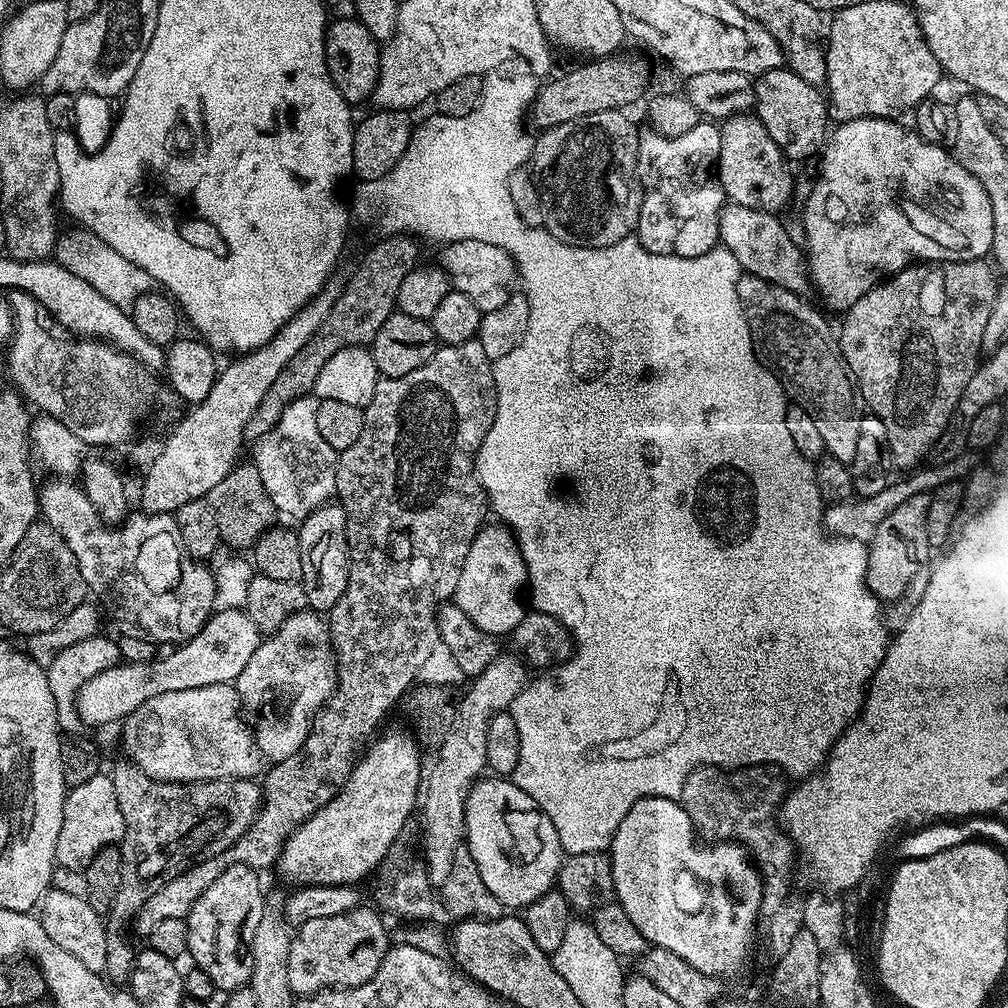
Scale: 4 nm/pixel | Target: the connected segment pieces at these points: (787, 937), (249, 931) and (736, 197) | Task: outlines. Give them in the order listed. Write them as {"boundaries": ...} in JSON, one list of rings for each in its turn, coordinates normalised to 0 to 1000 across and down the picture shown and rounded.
{"boundaries":[[[[749,758],[743,762],[703,762],[701,760],[688,764],[685,772],[677,780],[677,788],[674,795],[678,798],[681,808],[685,808],[685,815],[690,820],[690,828],[698,835],[729,835],[738,838],[750,863],[754,867],[754,873],[758,876],[758,886],[754,896],[754,909],[750,912],[752,929],[758,932],[758,937],[767,944],[767,949],[773,950],[780,946],[784,935],[788,935],[788,927],[792,927],[797,921],[798,894],[794,889],[786,886],[786,872],[790,869],[790,857],[792,861],[792,846],[786,832],[772,816],[774,799],[777,798],[780,789],[780,777],[777,769],[771,768],[765,761],[757,758]]],[[[234,858],[224,863],[209,879],[204,879],[200,891],[192,895],[187,908],[187,943],[189,955],[204,962],[219,985],[243,979],[250,970],[250,932],[260,903],[264,881],[258,878],[259,866],[253,861]]],[[[746,113],[723,115],[713,124],[713,129],[714,152],[710,158],[710,174],[714,177],[714,184],[719,195],[732,204],[744,204],[748,208],[773,211],[775,209],[773,206],[780,205],[782,197],[786,194],[786,171],[778,164],[780,156],[768,141],[768,137],[764,137],[764,133],[760,133],[756,121]]]]}

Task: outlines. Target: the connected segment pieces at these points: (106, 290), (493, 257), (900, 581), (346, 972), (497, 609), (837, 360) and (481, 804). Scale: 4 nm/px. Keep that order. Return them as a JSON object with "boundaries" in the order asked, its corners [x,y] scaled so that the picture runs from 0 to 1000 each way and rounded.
{"boundaries":[[[[74,229],[64,234],[63,231],[57,237],[54,251],[56,261],[69,268],[69,272],[77,272],[77,276],[81,276],[81,280],[89,280],[89,284],[93,284],[101,296],[124,308],[130,307],[131,301],[139,294],[152,289],[153,279],[149,272],[145,272],[145,268],[133,264],[133,260],[125,260],[117,248],[105,244],[105,240],[101,240],[92,230]]],[[[449,238],[438,246],[440,247],[437,250],[435,262],[444,273],[445,283],[451,289],[462,292],[462,296],[466,296],[466,300],[474,304],[477,312],[494,308],[494,304],[498,304],[498,300],[502,300],[502,296],[509,293],[510,283],[514,278],[512,262],[494,244],[486,244],[486,240],[473,238]]],[[[913,489],[895,498],[886,509],[867,528],[867,534],[861,538],[860,569],[861,583],[870,595],[887,597],[900,590],[903,577],[914,566],[915,556],[922,545],[919,530],[919,510],[922,504],[922,491]]],[[[358,899],[331,911],[311,911],[297,918],[288,935],[288,982],[295,989],[310,988],[323,980],[359,978],[383,950],[387,934],[381,913],[369,901]]],[[[495,519],[486,520],[477,523],[470,538],[466,538],[466,550],[462,550],[462,559],[459,560],[458,569],[454,573],[450,599],[457,603],[459,609],[474,624],[491,633],[498,633],[511,626],[522,608],[522,599],[520,602],[516,596],[516,586],[521,586],[524,566],[516,542],[507,527]]],[[[735,273],[730,281],[734,304],[738,309],[740,323],[746,332],[746,342],[750,344],[750,352],[758,362],[770,372],[772,379],[778,384],[779,394],[790,401],[804,415],[808,415],[808,423],[812,423],[812,431],[815,431],[818,449],[831,458],[844,461],[847,454],[847,442],[851,442],[851,419],[853,413],[849,409],[851,389],[847,384],[845,370],[837,361],[828,336],[821,334],[821,321],[791,291],[780,288],[771,282],[760,280],[751,274]]],[[[477,772],[468,779],[464,795],[462,796],[462,839],[466,843],[466,847],[470,851],[470,855],[474,855],[474,867],[478,867],[478,875],[482,875],[486,887],[490,887],[490,891],[494,891],[494,895],[498,895],[501,902],[519,903],[525,897],[529,897],[534,891],[538,891],[538,887],[549,884],[550,878],[553,876],[556,868],[556,859],[562,852],[560,840],[554,835],[554,823],[550,823],[550,815],[546,815],[546,812],[542,812],[542,808],[532,801],[530,792],[526,792],[526,788],[522,788],[522,784],[518,784],[512,779],[507,772]]]]}

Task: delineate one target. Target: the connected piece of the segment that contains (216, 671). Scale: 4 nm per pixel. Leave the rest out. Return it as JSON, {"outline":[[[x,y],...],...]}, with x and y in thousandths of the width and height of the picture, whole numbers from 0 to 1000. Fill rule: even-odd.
{"outline":[[[240,603],[219,604],[213,606],[200,621],[192,633],[188,633],[185,638],[172,642],[168,651],[154,653],[143,659],[129,659],[120,657],[109,665],[103,665],[101,669],[93,669],[75,693],[75,707],[79,710],[80,719],[86,718],[111,718],[122,715],[141,696],[153,692],[157,688],[169,688],[169,685],[192,685],[192,681],[212,681],[213,679],[230,679],[244,665],[244,657],[248,657],[248,652],[252,650],[252,645],[256,645],[260,634],[260,628],[252,617],[248,617],[245,607]]]}

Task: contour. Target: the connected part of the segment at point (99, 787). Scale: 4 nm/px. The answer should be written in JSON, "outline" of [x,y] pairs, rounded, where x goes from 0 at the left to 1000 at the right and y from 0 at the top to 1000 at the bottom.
{"outline":[[[100,768],[81,776],[81,780],[67,782],[62,800],[62,823],[58,823],[56,855],[61,862],[82,863],[97,847],[97,843],[118,838],[123,831],[121,804],[113,784],[117,778],[110,769]]]}

